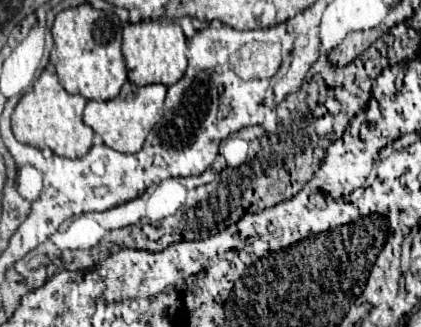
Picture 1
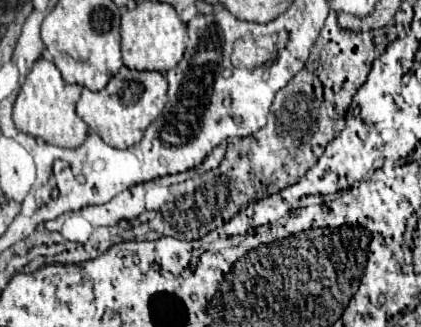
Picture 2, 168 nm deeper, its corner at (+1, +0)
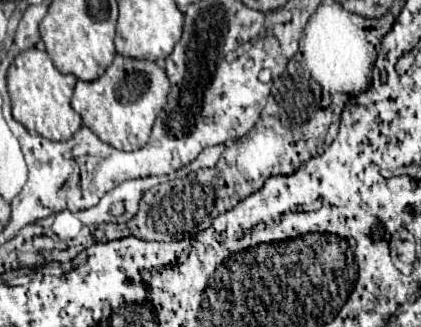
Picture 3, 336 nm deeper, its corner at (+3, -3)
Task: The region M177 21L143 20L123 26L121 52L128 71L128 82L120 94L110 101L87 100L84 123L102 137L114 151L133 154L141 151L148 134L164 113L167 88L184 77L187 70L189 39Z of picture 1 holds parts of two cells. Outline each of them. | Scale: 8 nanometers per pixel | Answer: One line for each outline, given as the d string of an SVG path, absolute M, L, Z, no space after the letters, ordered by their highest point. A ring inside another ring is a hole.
M143 20L136 24L123 26L121 52L128 71L128 82L137 87L146 85L174 85L184 77L187 70L187 52L189 39L184 36L177 21Z
M126 82L120 94L110 101L87 100L83 112L84 123L102 137L106 146L114 151L133 154L141 151L148 134L160 122L164 113L167 88L164 85L154 84L137 87Z

